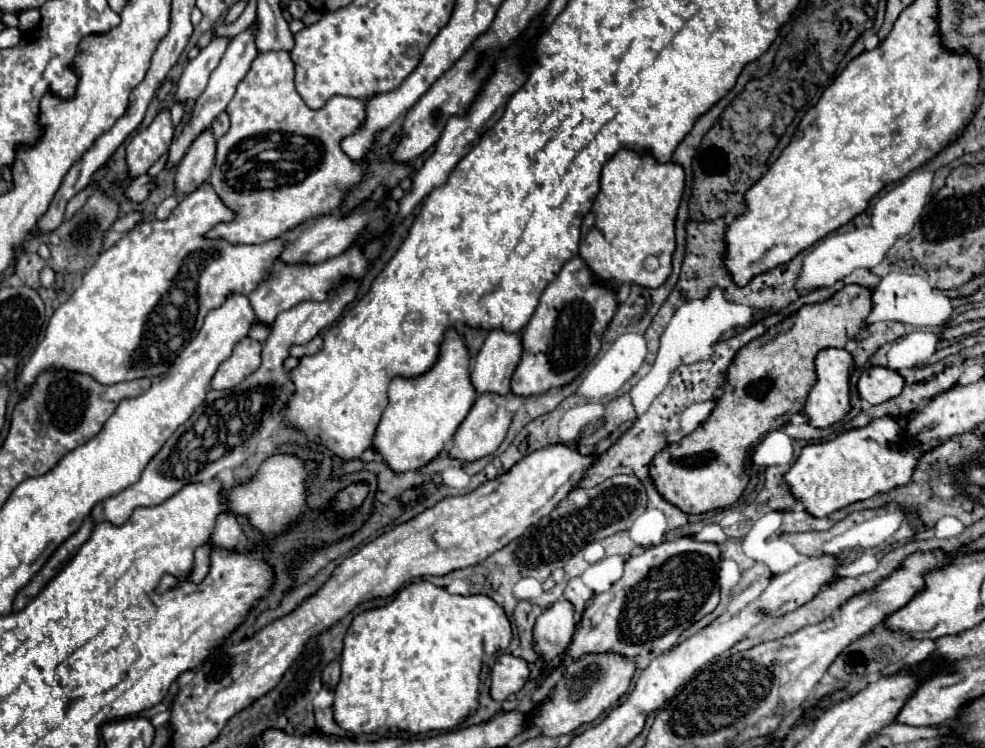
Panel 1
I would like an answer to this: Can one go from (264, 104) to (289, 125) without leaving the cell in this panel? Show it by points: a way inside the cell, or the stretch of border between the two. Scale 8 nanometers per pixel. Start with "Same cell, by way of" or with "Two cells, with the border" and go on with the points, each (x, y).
Same cell, by way of (268, 108), (290, 107)

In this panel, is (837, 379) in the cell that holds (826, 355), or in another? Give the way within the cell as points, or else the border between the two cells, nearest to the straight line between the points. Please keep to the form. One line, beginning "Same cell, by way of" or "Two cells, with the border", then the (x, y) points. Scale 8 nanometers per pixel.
Same cell, by way of (826, 367)

